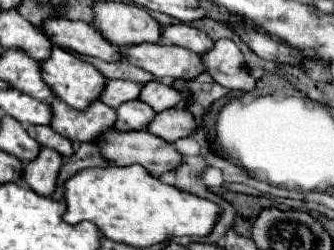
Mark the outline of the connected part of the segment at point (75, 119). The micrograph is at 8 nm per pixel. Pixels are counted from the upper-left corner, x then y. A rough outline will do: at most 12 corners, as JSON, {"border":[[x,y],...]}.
{"border":[[59,99],[51,127],[71,141],[97,143],[115,129],[115,109],[95,101],[77,111]]}

